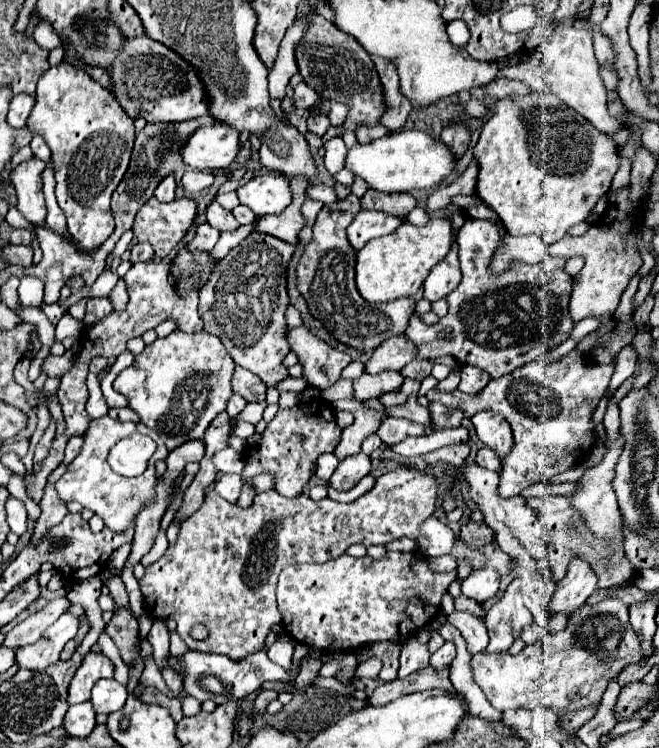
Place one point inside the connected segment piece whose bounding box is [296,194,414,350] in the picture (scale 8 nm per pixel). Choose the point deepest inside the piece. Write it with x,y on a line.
325,274

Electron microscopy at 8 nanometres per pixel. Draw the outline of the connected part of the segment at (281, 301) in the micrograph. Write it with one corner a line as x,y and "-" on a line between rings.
252,232
214,266
210,278
200,288
198,310
204,320
204,330
218,336
232,360
260,376
268,388
274,388
280,380
288,378
282,360
290,352
284,312
290,304
286,292
286,266
292,254
292,244

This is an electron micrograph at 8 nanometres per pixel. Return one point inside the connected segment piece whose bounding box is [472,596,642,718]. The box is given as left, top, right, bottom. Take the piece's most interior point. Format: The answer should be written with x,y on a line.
568,670

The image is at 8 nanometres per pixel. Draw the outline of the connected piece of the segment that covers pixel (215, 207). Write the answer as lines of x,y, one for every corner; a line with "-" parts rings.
212,202
206,210
206,218
208,218
208,224
214,226
216,230
220,232
226,232
226,230
236,230
240,224
236,222
236,218
232,216
230,210
224,210
218,202

